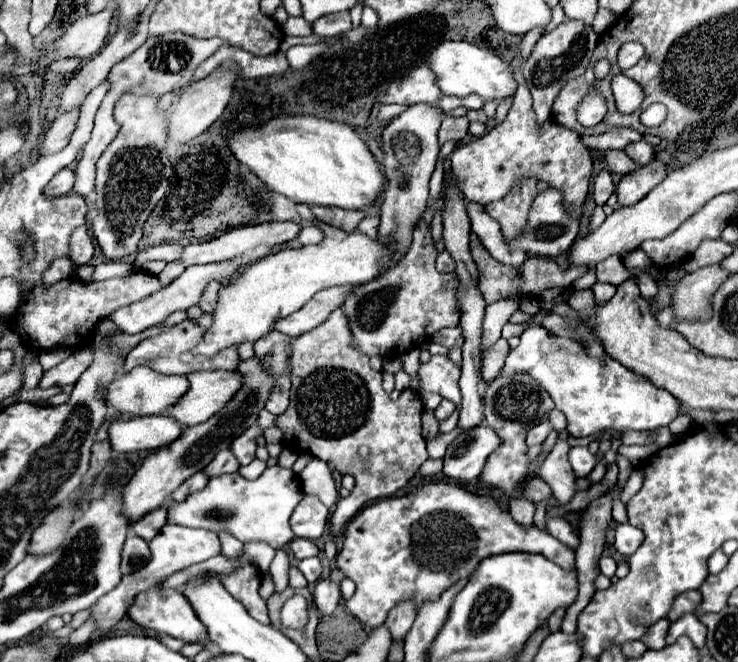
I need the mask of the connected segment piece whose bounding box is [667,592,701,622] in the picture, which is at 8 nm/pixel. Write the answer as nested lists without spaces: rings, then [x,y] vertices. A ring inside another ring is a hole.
[[[683,592],[681,596],[677,596],[667,618],[673,622],[673,620],[679,620],[685,612],[693,614],[699,608],[699,604],[701,604],[701,592]]]

